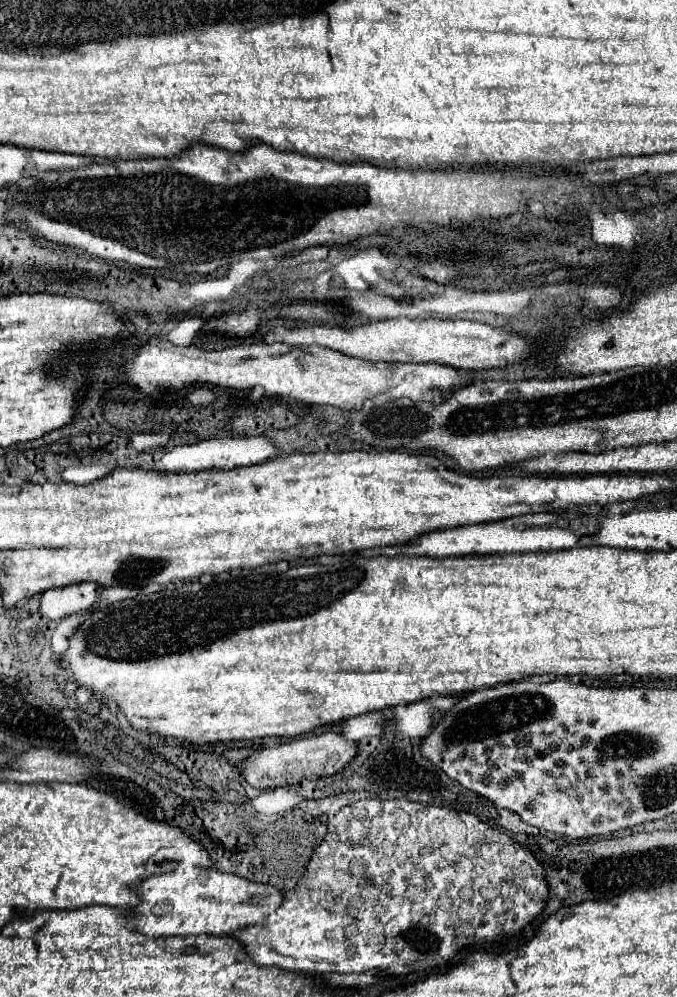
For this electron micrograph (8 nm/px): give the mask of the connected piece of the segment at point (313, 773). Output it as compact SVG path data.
M324 732L300 740L290 740L278 746L262 748L254 752L244 764L240 764L246 782L254 788L278 788L278 786L298 786L304 778L322 778L340 772L358 754L356 742L344 738L338 732Z

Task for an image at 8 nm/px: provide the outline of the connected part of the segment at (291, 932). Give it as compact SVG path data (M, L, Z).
M358 800L350 806L344 806L328 820L328 832L322 840L322 844L312 852L308 870L300 878L296 887L290 891L284 904L278 908L270 920L248 926L238 930L234 936L246 946L246 952L258 966L278 966L284 970L294 972L318 972L318 974L372 974L372 976L400 976L430 968L442 968L454 960L454 956L460 950L468 950L472 946L488 946L494 942L500 942L502 938L516 938L524 930L524 926L532 924L538 914L544 912L548 902L548 882L546 882L546 868L542 862L520 842L510 838L506 832L492 828L490 824L478 820L474 814L458 812L448 806L432 806L432 804L420 804L410 800Z

